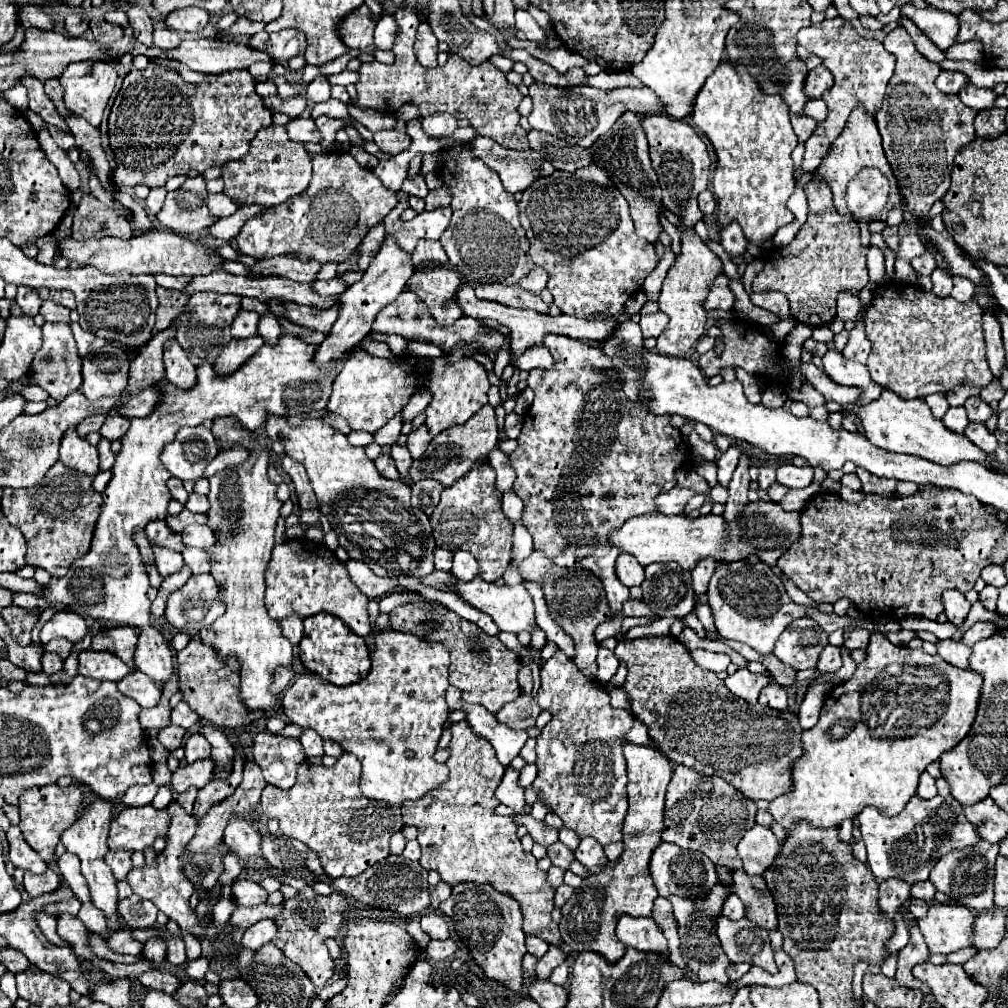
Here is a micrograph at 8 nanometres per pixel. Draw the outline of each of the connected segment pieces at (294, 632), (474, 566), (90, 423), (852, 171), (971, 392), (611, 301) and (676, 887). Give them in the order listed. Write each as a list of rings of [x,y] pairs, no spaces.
[[[292,615],[292,617],[286,617],[282,623],[282,635],[292,643],[292,645],[298,645],[300,639],[302,639],[302,619]]]
[[[454,551],[454,567],[452,567],[452,573],[462,579],[462,581],[472,581],[474,577],[480,575],[480,569],[478,569],[478,563],[476,559],[466,553],[466,551]]]
[[[90,415],[90,417],[86,417],[86,419],[84,419],[84,421],[80,421],[80,423],[78,423],[78,427],[76,427],[78,435],[80,435],[80,437],[86,437],[88,433],[98,431],[98,429],[102,427],[104,419],[106,419],[106,415]]]
[[[854,109],[846,129],[842,131],[842,135],[838,137],[838,141],[834,141],[830,153],[826,155],[826,159],[822,161],[822,165],[816,169],[816,175],[826,181],[832,189],[834,195],[834,205],[838,209],[840,215],[848,215],[848,207],[844,201],[844,193],[846,193],[846,185],[848,181],[856,175],[858,169],[865,167],[882,169],[882,173],[886,173],[886,177],[890,177],[890,185],[894,185],[894,189],[898,189],[898,181],[894,179],[894,171],[890,167],[890,163],[886,161],[886,155],[882,151],[882,141],[880,139],[880,131],[876,127],[876,121],[872,115],[868,115],[864,109]]]
[[[960,385],[960,387],[954,387],[952,391],[946,393],[946,399],[950,405],[964,405],[964,401],[968,397],[976,397],[980,393],[982,387],[976,387],[976,385]]]
[[[594,163],[574,173],[554,171],[548,177],[540,177],[522,193],[518,209],[520,223],[530,239],[530,255],[536,265],[548,271],[546,289],[552,293],[554,305],[566,315],[588,319],[596,313],[624,313],[624,303],[636,293],[636,289],[642,289],[644,279],[658,265],[654,245],[638,239],[634,233],[630,209],[624,195],[614,189],[606,173]]]
[[[660,843],[654,849],[652,861],[650,861],[650,873],[662,897],[678,895],[678,897],[690,897],[696,901],[698,897],[706,897],[706,893],[710,893],[710,889],[714,889],[714,885],[718,883],[716,867],[706,855],[694,853],[692,849],[682,849],[672,843]]]

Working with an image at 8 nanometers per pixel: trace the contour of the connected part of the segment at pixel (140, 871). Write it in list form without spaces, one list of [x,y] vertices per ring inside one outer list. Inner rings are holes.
[[[172,801],[168,805],[168,813],[170,813],[170,829],[168,829],[168,839],[166,839],[166,847],[164,851],[160,851],[154,859],[152,865],[144,865],[144,867],[132,867],[128,873],[128,883],[132,887],[132,891],[136,895],[140,895],[142,899],[152,901],[158,911],[166,913],[172,921],[176,921],[182,929],[186,929],[188,933],[202,937],[206,925],[210,923],[210,917],[196,917],[194,909],[190,907],[190,897],[194,893],[194,885],[190,885],[190,879],[182,873],[182,857],[186,851],[186,845],[192,841],[194,833],[196,833],[196,819],[192,815],[188,815],[176,801]]]

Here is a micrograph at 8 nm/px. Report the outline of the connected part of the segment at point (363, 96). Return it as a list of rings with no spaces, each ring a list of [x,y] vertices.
[[[400,7],[394,13],[398,31],[394,41],[395,60],[392,65],[382,65],[378,61],[362,63],[356,83],[358,99],[352,105],[360,107],[372,107],[380,113],[396,113],[404,103],[416,103],[420,107],[420,115],[432,115],[438,111],[452,113],[456,119],[468,119],[470,125],[476,129],[478,135],[490,137],[496,143],[512,149],[528,149],[526,131],[520,127],[518,119],[518,105],[522,101],[522,93],[516,85],[510,85],[506,81],[506,75],[496,69],[490,61],[484,61],[480,65],[470,65],[456,53],[450,53],[446,65],[438,65],[434,69],[426,69],[418,65],[418,59],[414,53],[416,30],[420,21],[412,7]]]

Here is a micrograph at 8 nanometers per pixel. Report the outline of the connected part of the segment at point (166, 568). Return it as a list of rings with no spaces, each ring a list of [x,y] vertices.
[[[154,547],[154,555],[156,555],[156,569],[162,579],[168,577],[170,573],[178,573],[178,569],[182,569],[182,565],[184,565],[182,555],[176,551]]]

